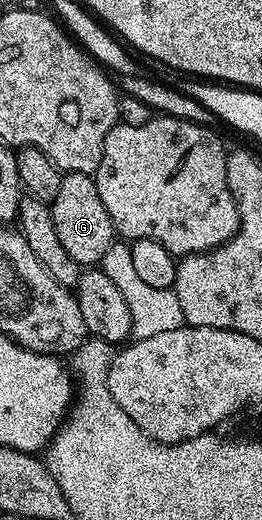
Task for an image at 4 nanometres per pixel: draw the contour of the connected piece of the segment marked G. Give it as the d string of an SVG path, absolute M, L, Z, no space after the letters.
M66 173L59 184L59 193L49 207L55 220L55 232L63 248L67 248L67 256L75 260L82 268L93 268L107 256L107 248L115 241L115 231L111 224L111 216L107 216L107 208L103 208L103 200L99 200L99 188L94 175Z

